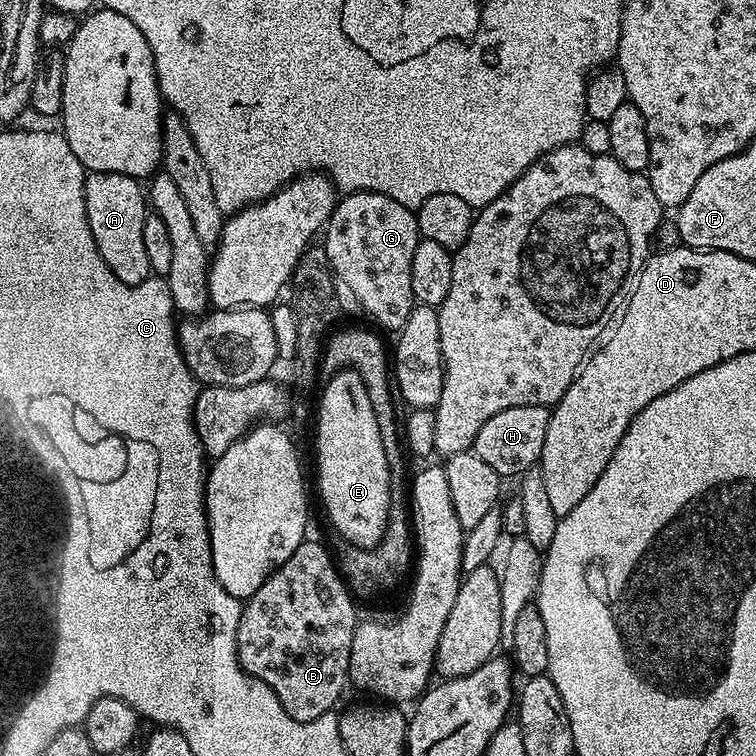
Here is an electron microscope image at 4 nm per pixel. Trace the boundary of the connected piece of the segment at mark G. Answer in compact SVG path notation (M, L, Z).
M350 192L337 199L332 215L323 229L323 236L322 247L328 255L328 263L335 279L348 287L349 294L360 303L361 310L384 328L398 330L406 326L406 318L410 318L410 310L414 307L410 262L414 262L414 250L422 238L415 211L402 206L402 202L394 202L394 198L386 198L386 194Z

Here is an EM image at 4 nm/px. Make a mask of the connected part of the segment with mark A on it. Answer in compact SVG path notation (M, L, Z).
M88 172L84 178L84 197L90 234L94 234L98 254L102 254L106 266L114 270L114 278L127 284L140 284L148 279L152 267L146 259L146 246L142 242L146 192L141 181L126 174Z

